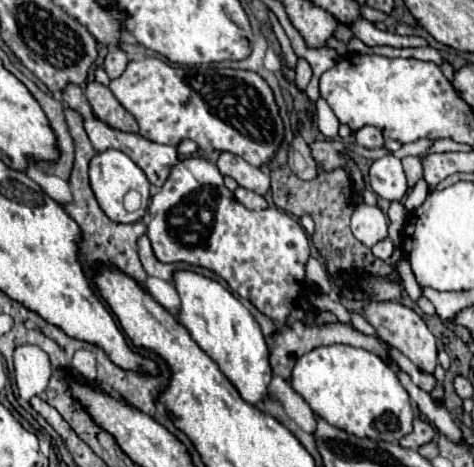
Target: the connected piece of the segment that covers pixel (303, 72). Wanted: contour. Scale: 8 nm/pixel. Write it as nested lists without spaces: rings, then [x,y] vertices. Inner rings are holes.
[[[298,59],[298,63],[296,63],[296,79],[294,79],[298,91],[306,89],[306,85],[310,83],[310,77],[312,77],[310,63],[306,59]]]

